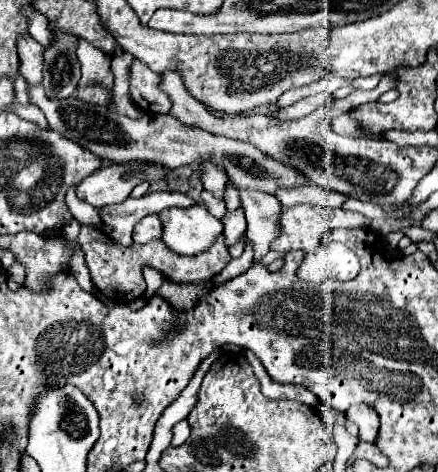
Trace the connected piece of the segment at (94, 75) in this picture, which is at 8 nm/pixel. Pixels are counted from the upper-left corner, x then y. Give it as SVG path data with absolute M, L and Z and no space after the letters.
M79 38L75 54L77 54L77 60L81 64L81 72L83 72L83 78L81 78L79 86L95 82L95 84L105 86L107 90L113 88L113 78L111 78L109 64L107 64L109 58L101 50L91 46L85 38Z

